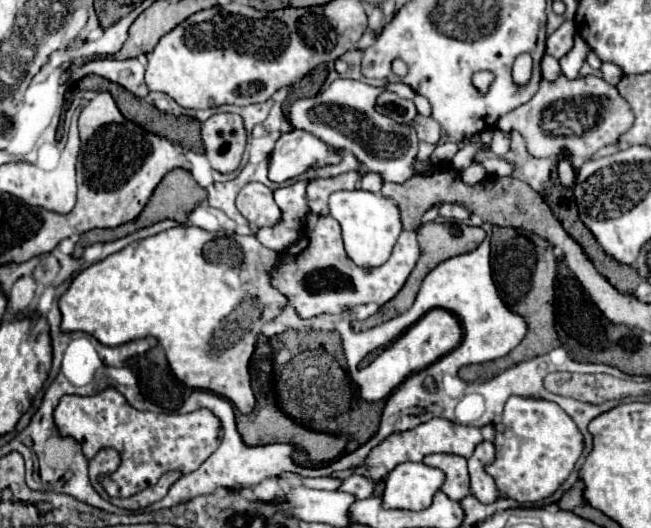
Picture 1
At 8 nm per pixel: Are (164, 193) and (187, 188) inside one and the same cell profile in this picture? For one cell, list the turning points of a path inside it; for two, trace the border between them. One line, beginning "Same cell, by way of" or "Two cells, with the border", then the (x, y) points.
Same cell, by way of (175, 192)

